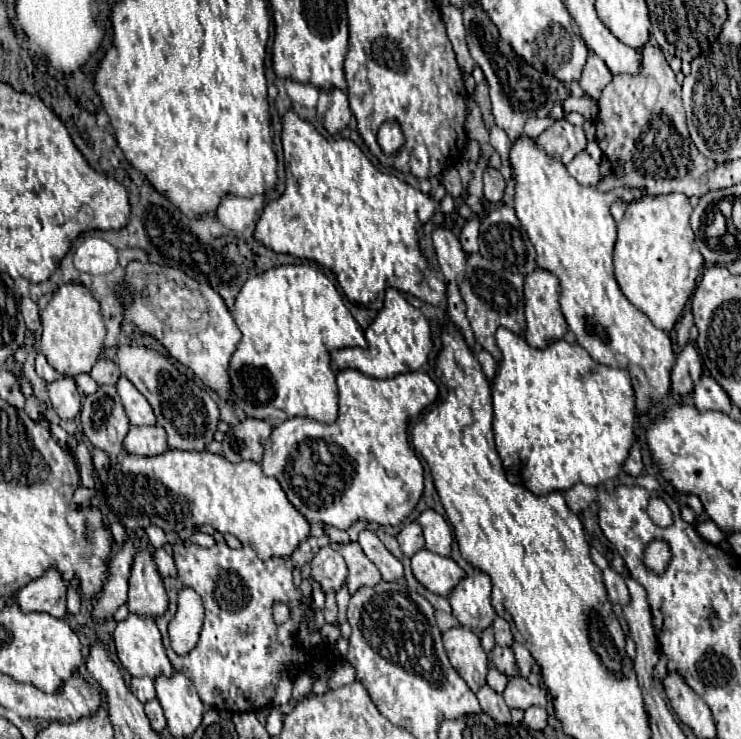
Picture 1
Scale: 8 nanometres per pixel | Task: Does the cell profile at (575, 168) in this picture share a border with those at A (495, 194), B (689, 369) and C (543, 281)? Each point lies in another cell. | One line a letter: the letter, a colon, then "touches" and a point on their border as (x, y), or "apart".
A: apart
B: apart
C: apart

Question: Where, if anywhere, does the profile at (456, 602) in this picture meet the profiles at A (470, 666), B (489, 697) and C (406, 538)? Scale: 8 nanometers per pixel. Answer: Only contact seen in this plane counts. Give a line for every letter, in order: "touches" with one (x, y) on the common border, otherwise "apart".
A: touches (469, 628)
B: apart
C: apart

